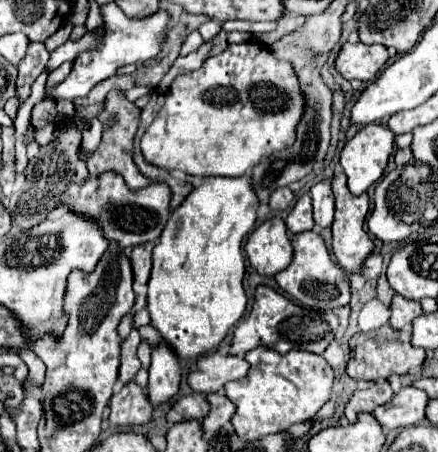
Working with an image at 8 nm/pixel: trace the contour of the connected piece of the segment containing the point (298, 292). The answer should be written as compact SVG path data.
M303 231L303 233L293 233L291 243L293 243L295 255L291 265L275 275L275 281L279 283L279 287L289 295L293 295L295 299L299 299L303 305L313 309L329 311L329 309L347 305L351 299L349 277L341 267L337 267L337 263L331 261L329 251L323 243L323 237L317 231Z

